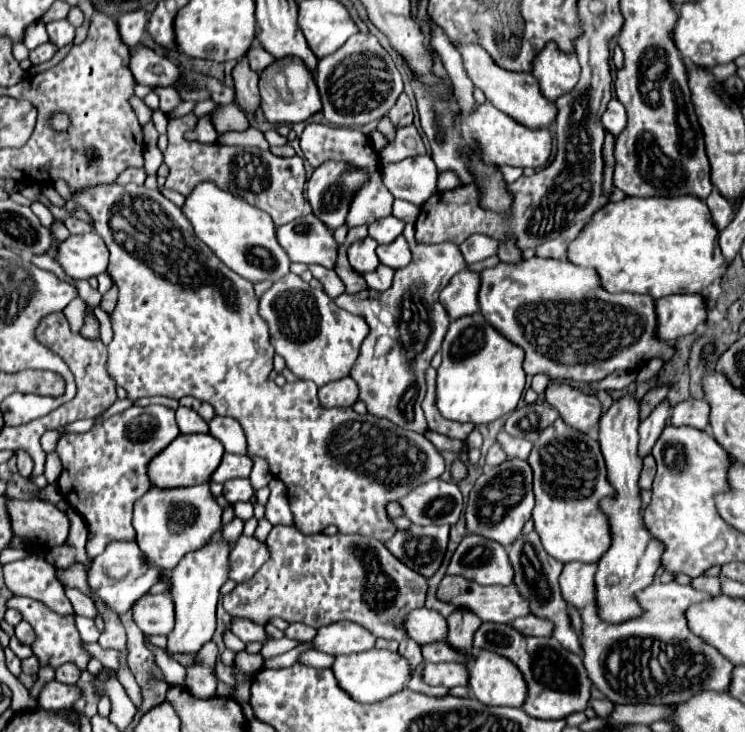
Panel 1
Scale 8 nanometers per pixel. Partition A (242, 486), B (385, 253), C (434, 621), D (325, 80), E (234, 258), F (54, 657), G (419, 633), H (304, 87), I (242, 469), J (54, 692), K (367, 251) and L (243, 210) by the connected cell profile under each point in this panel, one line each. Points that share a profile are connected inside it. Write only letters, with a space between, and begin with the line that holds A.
A
B
C G
D
E L
F
H
I
J
K

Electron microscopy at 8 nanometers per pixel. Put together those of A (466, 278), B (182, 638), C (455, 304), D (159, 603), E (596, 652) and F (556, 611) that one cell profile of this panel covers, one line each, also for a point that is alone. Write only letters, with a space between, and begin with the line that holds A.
A C
B
D
E
F

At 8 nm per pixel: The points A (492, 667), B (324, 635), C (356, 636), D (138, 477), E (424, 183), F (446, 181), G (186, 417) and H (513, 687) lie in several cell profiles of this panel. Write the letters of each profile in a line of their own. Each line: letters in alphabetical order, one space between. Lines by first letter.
A H
B C
D
E
F
G

